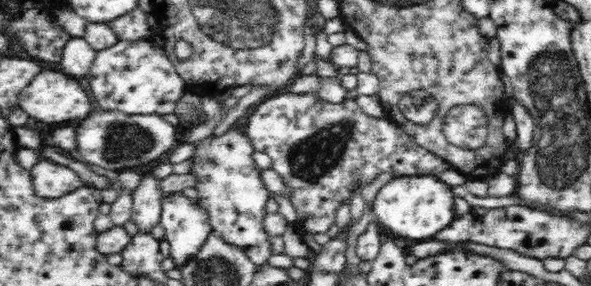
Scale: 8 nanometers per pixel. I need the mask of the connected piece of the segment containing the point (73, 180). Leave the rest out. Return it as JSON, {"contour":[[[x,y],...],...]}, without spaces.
{"contour":[[[41,157],[32,168],[34,187],[39,196],[61,196],[83,187],[83,181],[68,164]]]}

